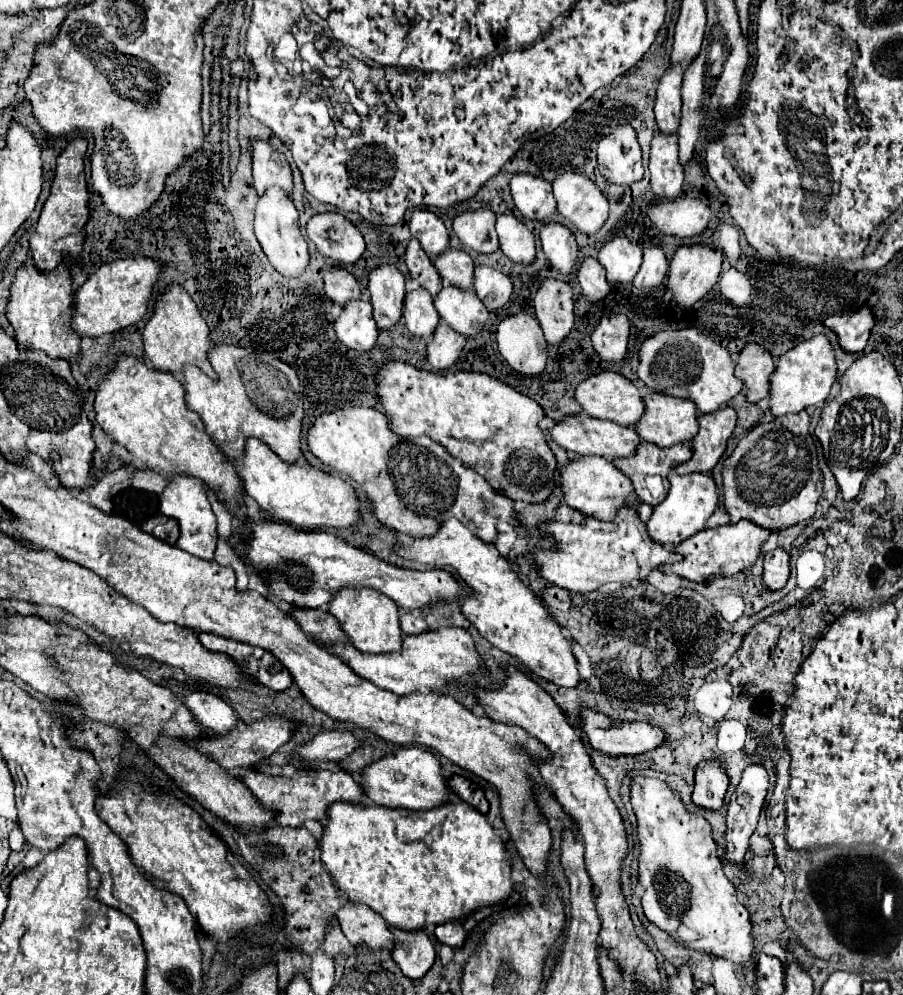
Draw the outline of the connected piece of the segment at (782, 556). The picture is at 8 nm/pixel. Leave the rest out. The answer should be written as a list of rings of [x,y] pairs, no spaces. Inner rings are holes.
[[[776,548],[768,554],[764,554],[764,572],[762,572],[762,584],[768,590],[780,590],[786,586],[786,580],[790,576],[790,556]]]

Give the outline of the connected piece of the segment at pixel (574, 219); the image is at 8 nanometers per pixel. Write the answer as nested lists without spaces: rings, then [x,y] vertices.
[[[566,172],[560,174],[552,186],[560,216],[586,234],[600,230],[608,218],[608,200],[590,178],[576,172]]]

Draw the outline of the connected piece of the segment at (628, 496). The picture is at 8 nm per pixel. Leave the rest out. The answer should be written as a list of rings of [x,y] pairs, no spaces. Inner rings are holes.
[[[602,456],[570,458],[570,462],[560,468],[560,490],[564,494],[564,502],[570,508],[580,510],[588,516],[596,516],[600,520],[612,520],[620,506],[640,504],[636,496],[632,496],[632,484],[628,484],[628,478],[620,470],[616,470],[610,460]]]

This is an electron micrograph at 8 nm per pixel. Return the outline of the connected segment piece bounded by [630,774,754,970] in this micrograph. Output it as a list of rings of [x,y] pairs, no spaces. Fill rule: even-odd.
[[[632,776],[630,802],[638,820],[638,884],[644,888],[642,908],[646,918],[682,946],[728,958],[752,970],[750,914],[738,902],[736,886],[722,870],[710,824],[702,814],[686,810],[680,794],[658,778]]]

